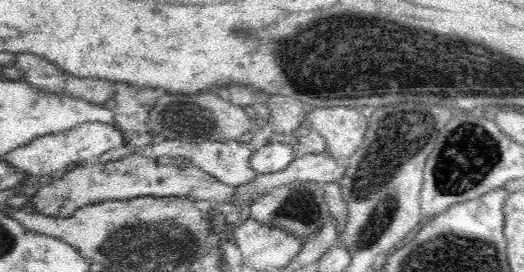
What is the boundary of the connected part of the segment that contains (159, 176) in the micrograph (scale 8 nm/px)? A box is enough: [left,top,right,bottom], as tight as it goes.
[23,154,236,217]

